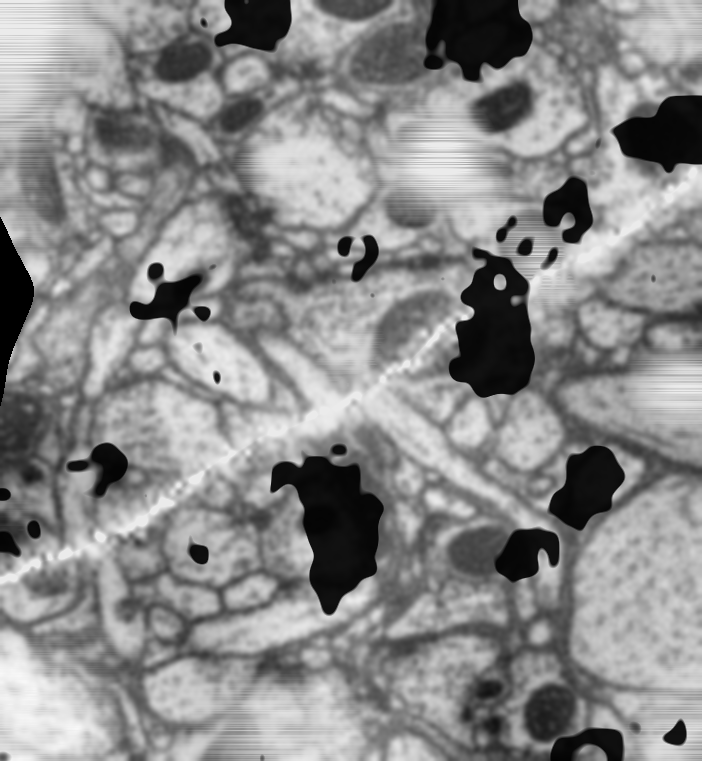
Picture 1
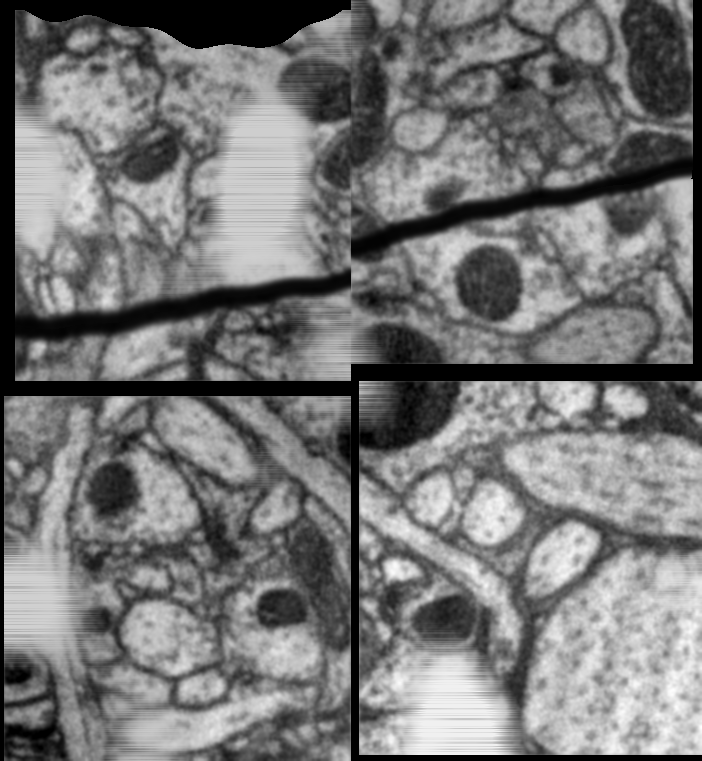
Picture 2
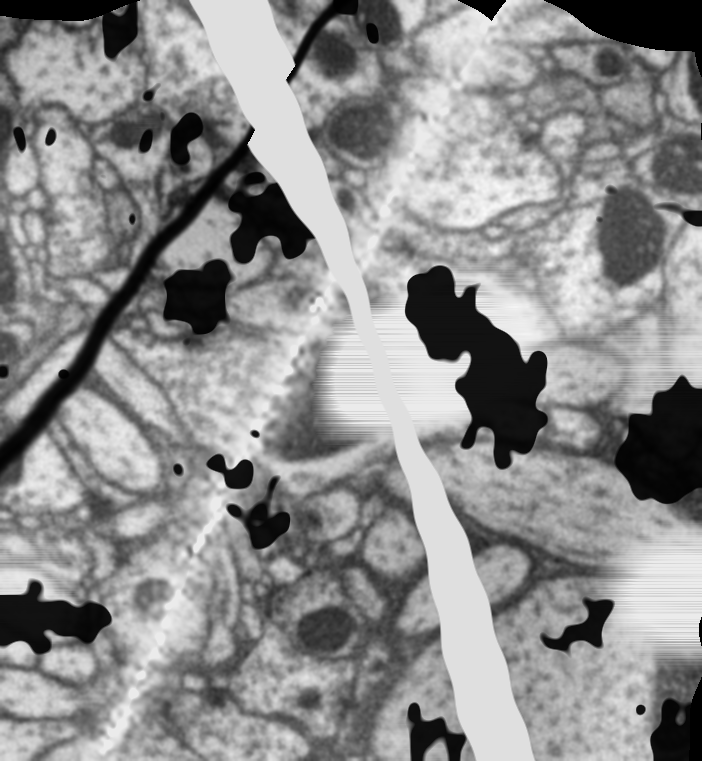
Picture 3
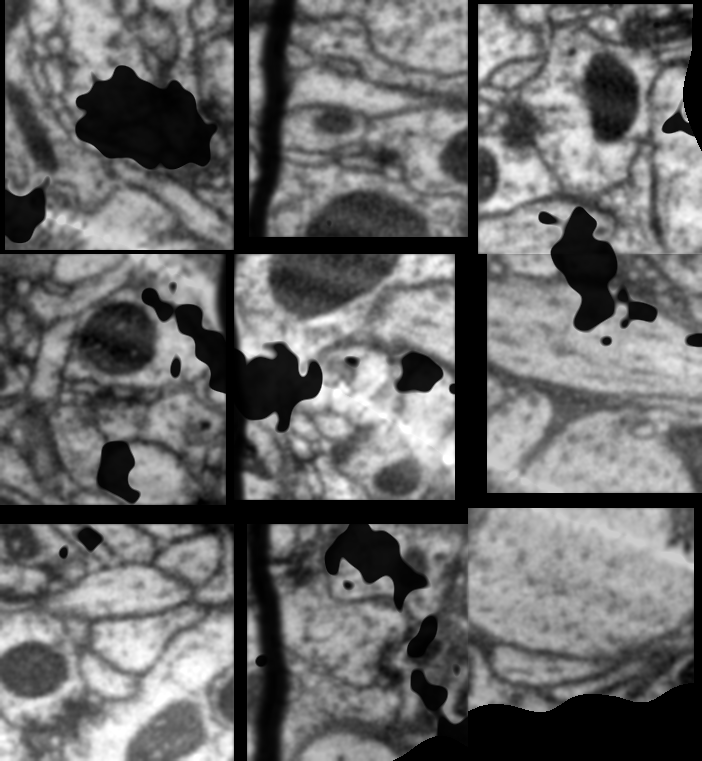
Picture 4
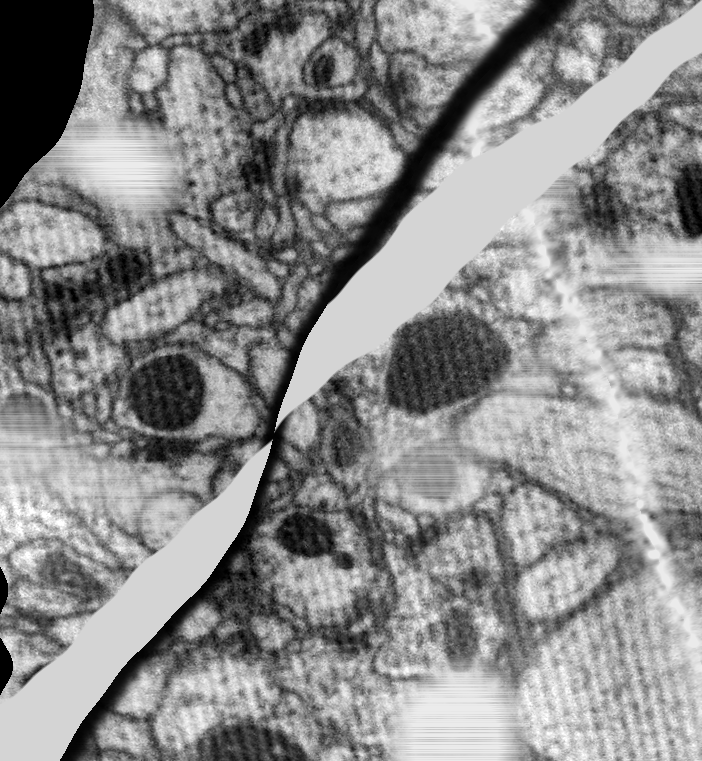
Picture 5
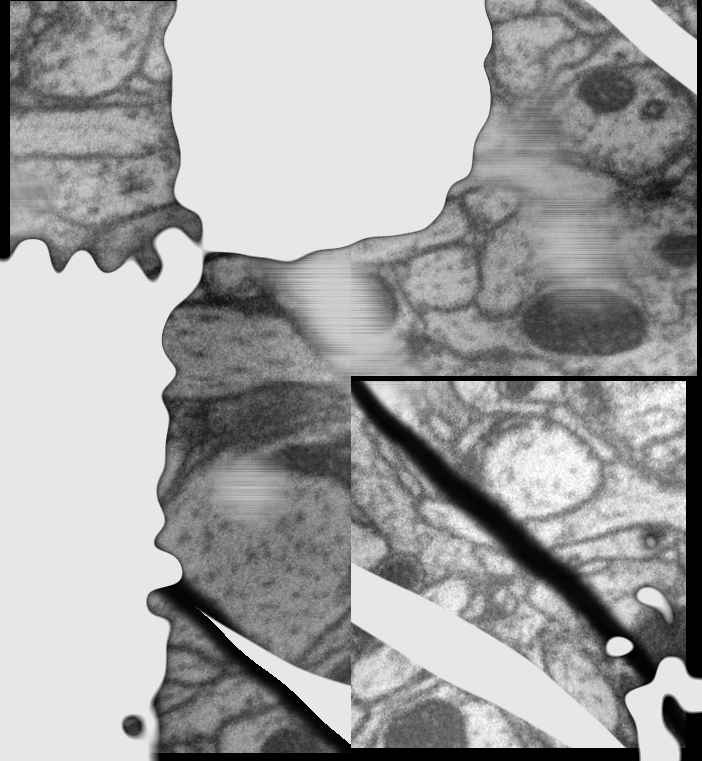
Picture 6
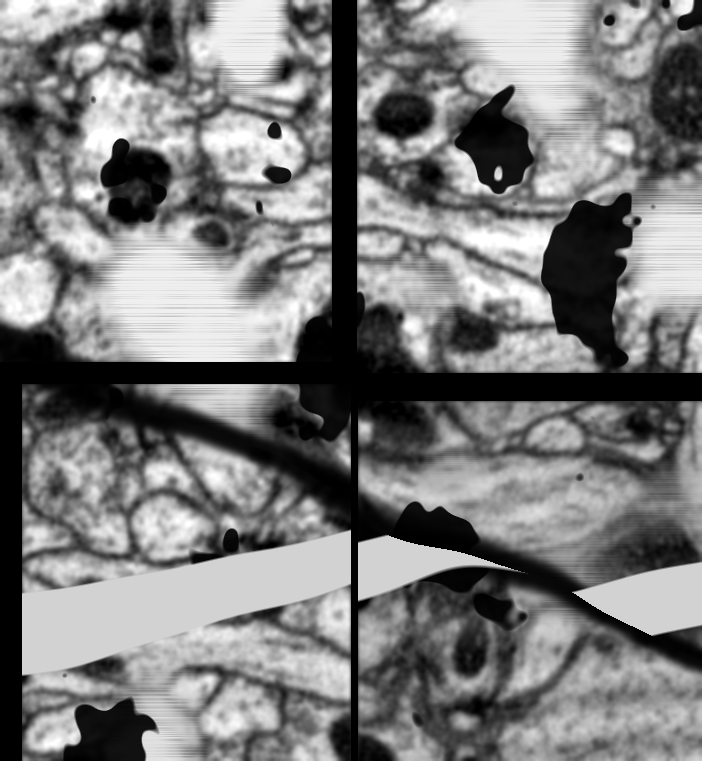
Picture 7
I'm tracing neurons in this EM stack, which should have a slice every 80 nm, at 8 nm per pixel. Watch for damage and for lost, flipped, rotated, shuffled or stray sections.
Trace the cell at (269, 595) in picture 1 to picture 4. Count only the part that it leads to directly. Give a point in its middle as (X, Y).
(195, 559)

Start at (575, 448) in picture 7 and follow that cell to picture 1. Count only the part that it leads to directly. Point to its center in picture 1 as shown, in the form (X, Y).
(605, 325)

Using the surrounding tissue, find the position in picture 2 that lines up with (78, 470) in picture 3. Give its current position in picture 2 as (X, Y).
(196, 488)

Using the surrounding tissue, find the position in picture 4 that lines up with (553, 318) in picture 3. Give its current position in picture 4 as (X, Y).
(555, 171)

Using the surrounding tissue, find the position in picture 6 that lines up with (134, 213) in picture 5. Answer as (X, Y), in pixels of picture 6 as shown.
(399, 513)

